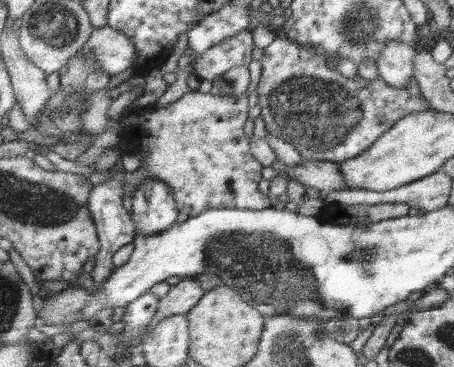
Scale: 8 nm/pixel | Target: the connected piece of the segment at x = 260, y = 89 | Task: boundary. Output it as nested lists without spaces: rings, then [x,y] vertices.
[[[284,36],[274,37],[272,42],[262,49],[259,62],[261,71],[255,91],[260,107],[259,116],[265,124],[265,130],[291,144],[305,159],[339,163],[354,158],[404,115],[429,109],[429,104],[421,95],[415,81],[400,90],[390,87],[379,76],[372,80],[364,80],[358,74],[346,78],[337,70],[328,68],[324,57],[316,55],[309,46]]]

